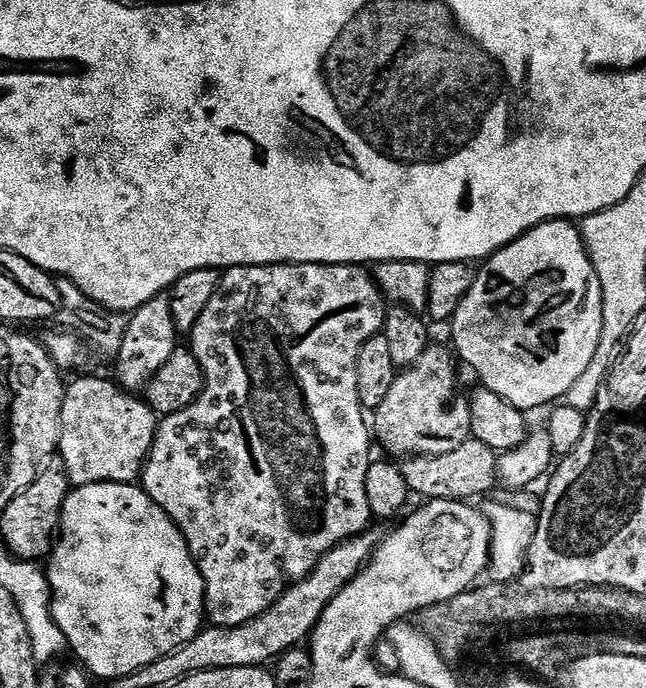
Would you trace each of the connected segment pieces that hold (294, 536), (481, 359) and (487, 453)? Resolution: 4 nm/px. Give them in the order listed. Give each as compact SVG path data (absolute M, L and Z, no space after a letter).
M249 264L247 268L227 269L221 275L218 290L214 294L214 298L210 298L210 306L206 306L206 311L202 314L202 318L198 318L198 326L194 326L194 330L190 334L190 340L192 340L190 341L191 350L198 358L198 362L204 371L204 389L193 404L186 406L186 410L178 410L178 414L170 414L159 421L156 437L152 443L151 450L148 452L148 458L142 473L142 487L144 491L176 523L178 530L184 535L184 541L188 543L188 549L198 566L198 570L202 574L204 579L204 614L207 623L211 627L233 628L234 626L249 624L251 620L258 618L266 610L270 610L270 606L274 606L274 602L278 602L278 598L283 596L284 591L289 586L306 579L330 549L337 548L344 540L349 540L355 536L363 536L369 531L368 523L373 523L374 517L370 510L370 498L366 498L366 470L374 463L374 455L372 456L374 436L370 431L369 421L368 424L364 421L366 409L359 402L356 363L363 344L368 339L374 338L382 332L385 311L386 301L375 282L373 273L354 264Z
M547 220L483 261L470 294L452 316L452 340L459 359L476 371L479 383L521 410L555 405L586 374L602 338L602 286L579 227L570 220Z
M469 439L458 450L450 450L450 454L441 456L414 456L405 459L400 464L400 473L406 478L406 486L413 497L424 496L430 500L462 500L472 502L484 498L495 484L498 484L496 474L497 453L490 450L483 442Z

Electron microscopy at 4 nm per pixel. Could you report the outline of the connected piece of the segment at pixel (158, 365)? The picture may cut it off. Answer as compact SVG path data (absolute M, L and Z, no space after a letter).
M161 294L150 298L150 302L146 302L129 315L129 329L126 330L126 336L122 340L120 352L114 357L115 383L132 394L147 389L152 376L158 374L158 370L166 366L166 358L174 354L174 350L178 347L176 339L178 339L178 333L174 326L174 318L170 314L168 296Z

